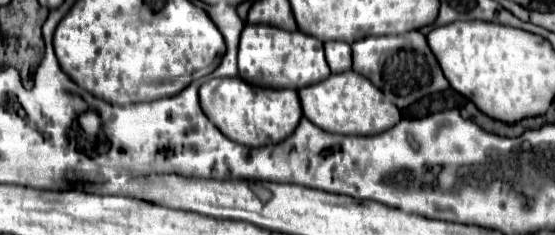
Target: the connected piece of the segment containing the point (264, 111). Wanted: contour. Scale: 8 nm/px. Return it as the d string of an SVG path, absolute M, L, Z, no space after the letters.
M240 77L206 81L200 87L200 107L230 141L244 147L264 147L284 141L294 133L302 117L300 99L294 89L258 89Z

